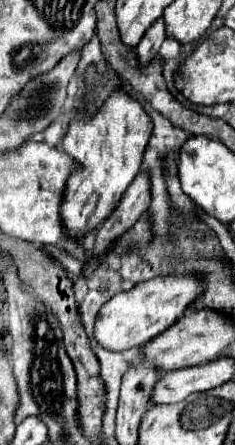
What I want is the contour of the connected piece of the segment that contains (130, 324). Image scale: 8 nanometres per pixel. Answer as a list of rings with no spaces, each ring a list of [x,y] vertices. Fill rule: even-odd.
[[[157,276],[141,282],[105,302],[97,314],[95,340],[111,352],[125,352],[129,348],[143,346],[173,326],[173,322],[185,314],[187,306],[197,298],[197,294],[201,294],[201,282],[193,276]]]

